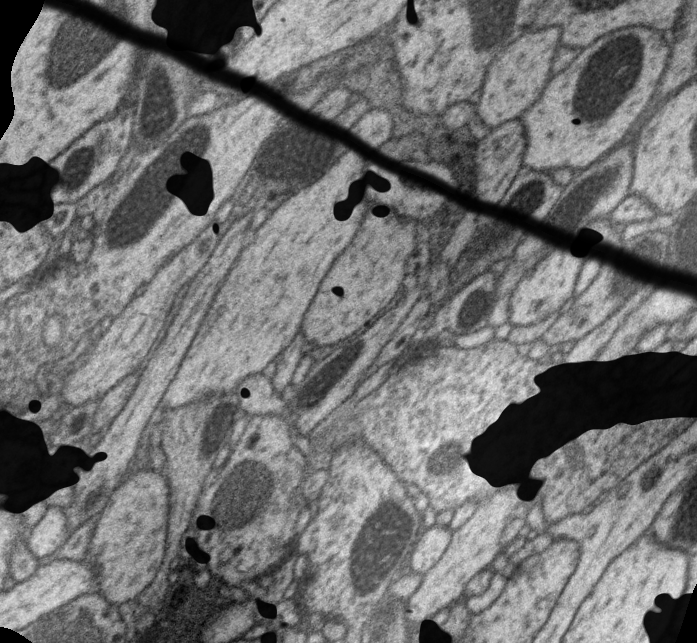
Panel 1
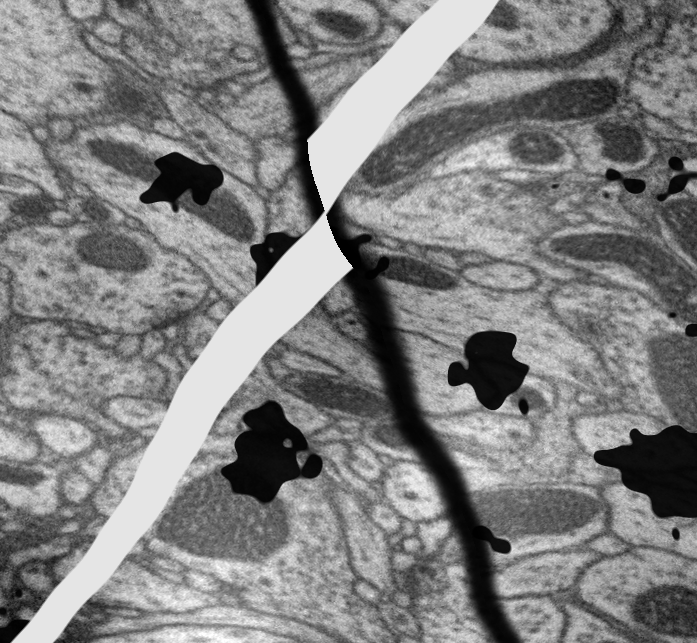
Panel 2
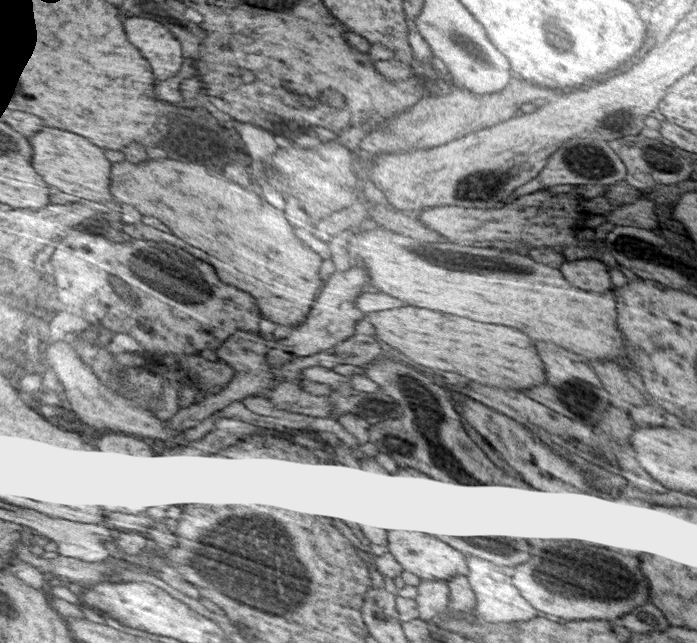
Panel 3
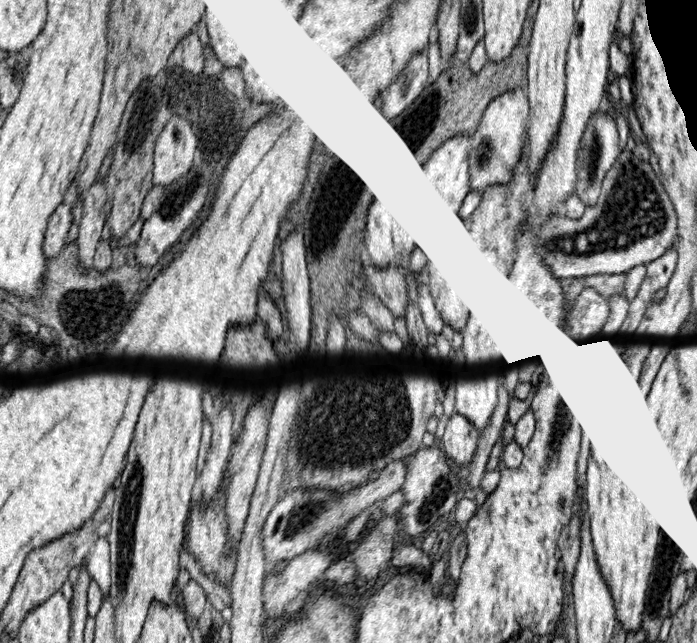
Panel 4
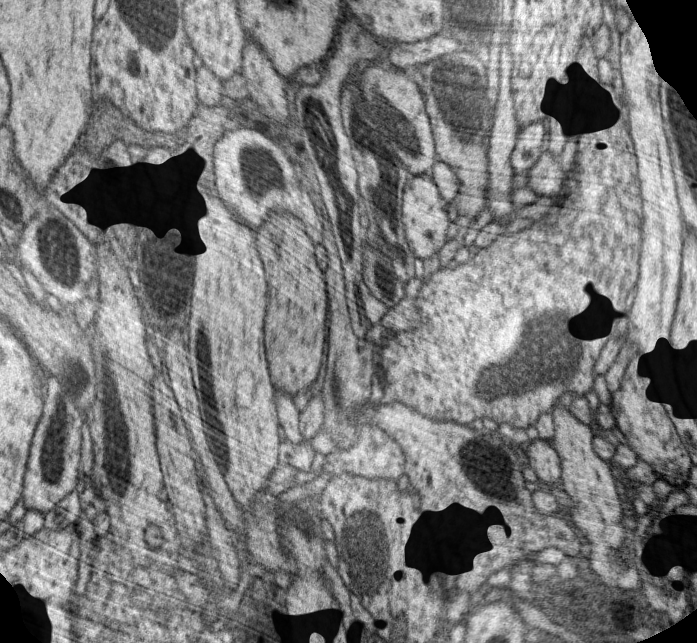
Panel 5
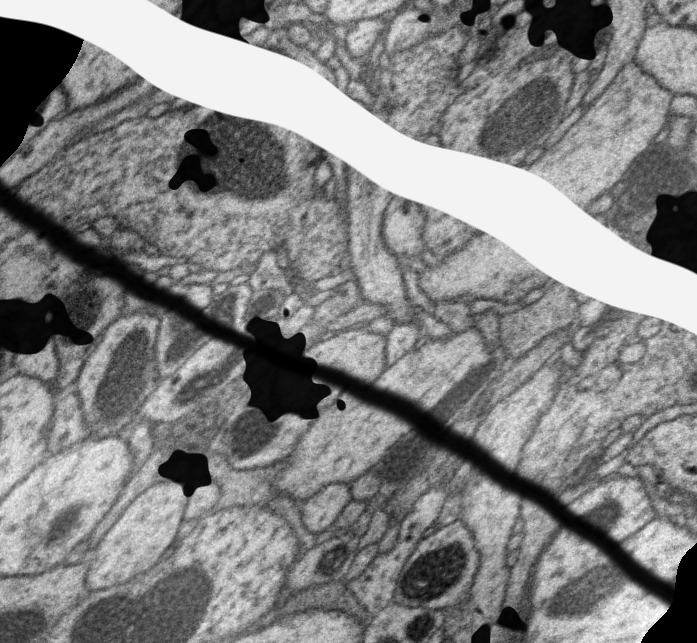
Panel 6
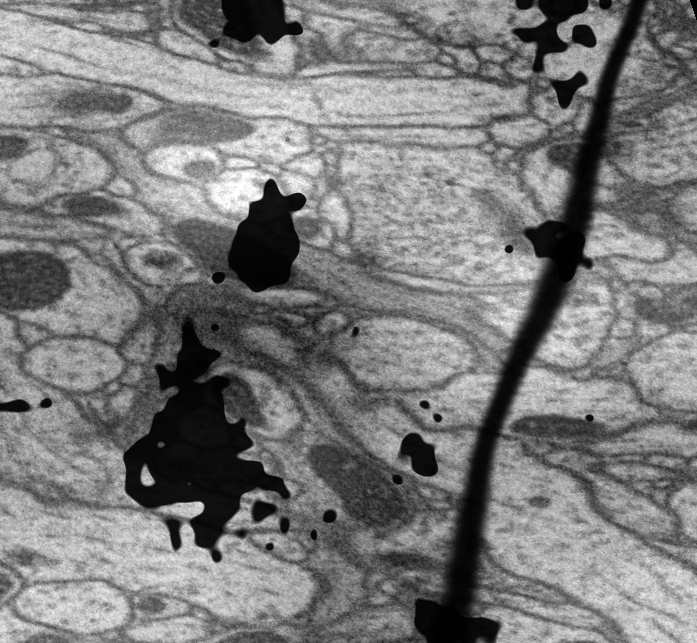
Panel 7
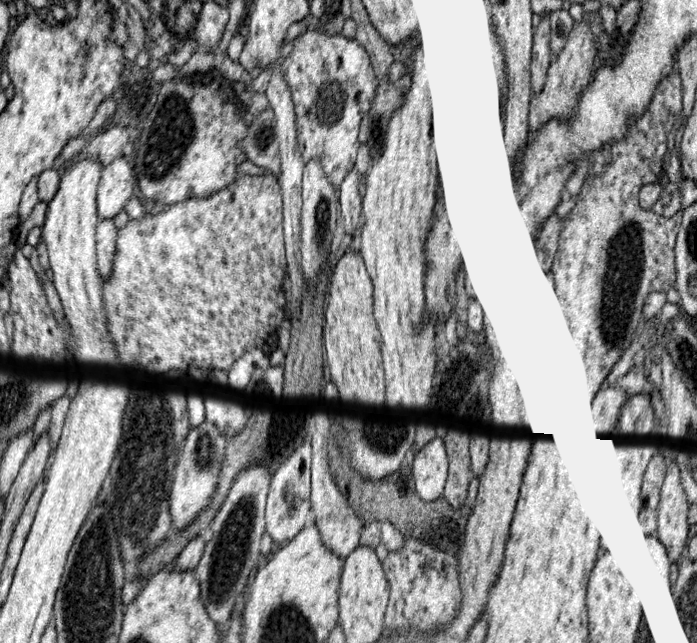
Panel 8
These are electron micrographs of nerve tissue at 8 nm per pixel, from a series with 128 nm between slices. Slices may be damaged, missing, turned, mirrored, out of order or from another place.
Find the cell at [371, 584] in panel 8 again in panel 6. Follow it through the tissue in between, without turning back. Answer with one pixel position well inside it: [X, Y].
[146, 529]

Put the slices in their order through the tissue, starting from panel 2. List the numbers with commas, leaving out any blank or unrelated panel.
2, 3, 6, 5, 1, 8, 7, 4

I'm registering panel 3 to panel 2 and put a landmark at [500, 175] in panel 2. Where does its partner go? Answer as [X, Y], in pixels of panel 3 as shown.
[576, 187]

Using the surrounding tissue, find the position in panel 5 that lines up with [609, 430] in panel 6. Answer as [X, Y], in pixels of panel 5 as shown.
[112, 508]

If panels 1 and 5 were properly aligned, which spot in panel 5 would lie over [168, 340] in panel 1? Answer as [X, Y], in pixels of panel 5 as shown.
[216, 505]

